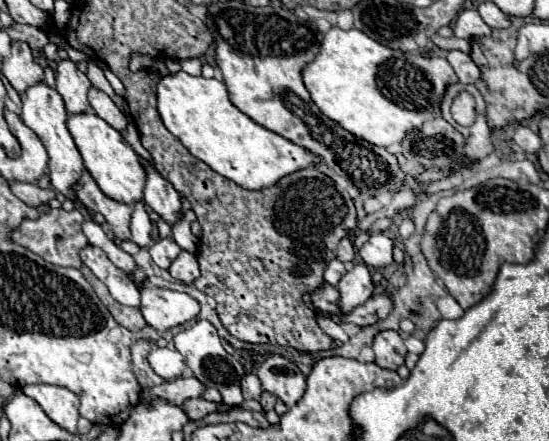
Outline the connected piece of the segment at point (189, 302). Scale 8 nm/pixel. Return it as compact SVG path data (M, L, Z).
M147 286L141 290L141 312L147 324L157 330L169 330L185 324L199 314L201 306L185 292Z

